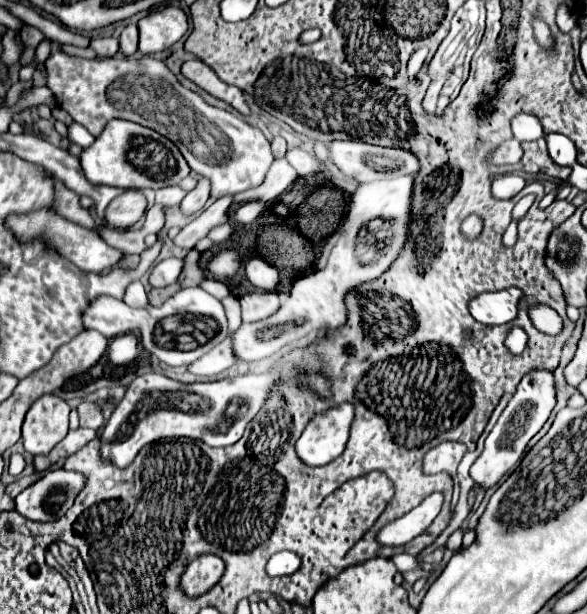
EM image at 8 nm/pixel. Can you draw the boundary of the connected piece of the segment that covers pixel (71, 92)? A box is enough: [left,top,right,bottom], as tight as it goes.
[44,52,273,200]

